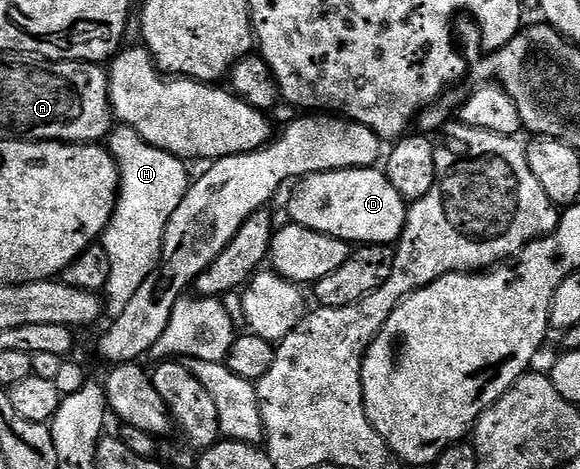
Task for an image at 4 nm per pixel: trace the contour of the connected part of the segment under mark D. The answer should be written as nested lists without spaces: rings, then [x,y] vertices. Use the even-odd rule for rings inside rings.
[[[351,168],[349,170],[325,170],[323,174],[308,174],[305,178],[297,183],[298,186],[294,190],[294,195],[290,198],[288,209],[290,212],[291,223],[295,226],[303,226],[304,228],[312,228],[316,232],[324,232],[333,238],[339,238],[351,244],[394,244],[402,237],[402,232],[406,228],[406,216],[408,213],[408,203],[406,199],[400,196],[400,192],[386,178],[385,173],[378,168]]]

